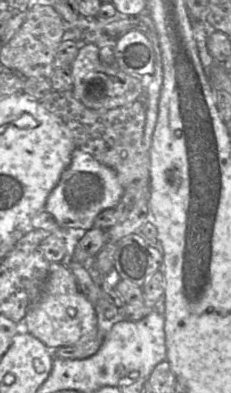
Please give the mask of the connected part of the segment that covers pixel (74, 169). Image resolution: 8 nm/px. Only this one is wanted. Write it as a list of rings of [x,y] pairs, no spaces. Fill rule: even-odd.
[[[76,147],[72,152],[70,165],[64,170],[58,184],[49,194],[45,209],[62,229],[89,230],[94,227],[94,220],[100,212],[117,206],[124,189],[111,168]]]

